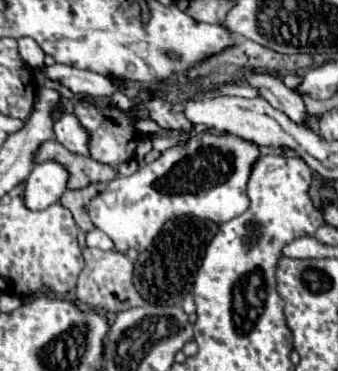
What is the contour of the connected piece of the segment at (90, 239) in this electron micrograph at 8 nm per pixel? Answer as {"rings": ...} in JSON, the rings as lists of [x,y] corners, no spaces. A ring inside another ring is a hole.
{"rings":[[[92,230],[92,232],[88,232],[88,236],[86,236],[86,244],[90,246],[90,248],[100,248],[100,250],[114,250],[114,242],[102,232],[102,230]]]}

